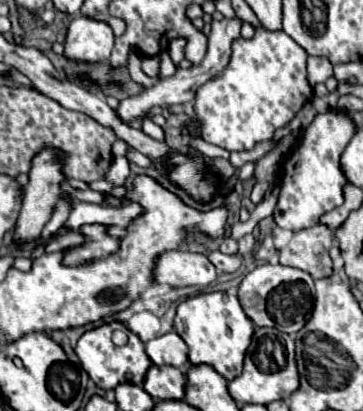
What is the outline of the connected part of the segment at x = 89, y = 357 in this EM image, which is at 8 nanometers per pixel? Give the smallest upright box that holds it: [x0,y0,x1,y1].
[74,321,152,391]

